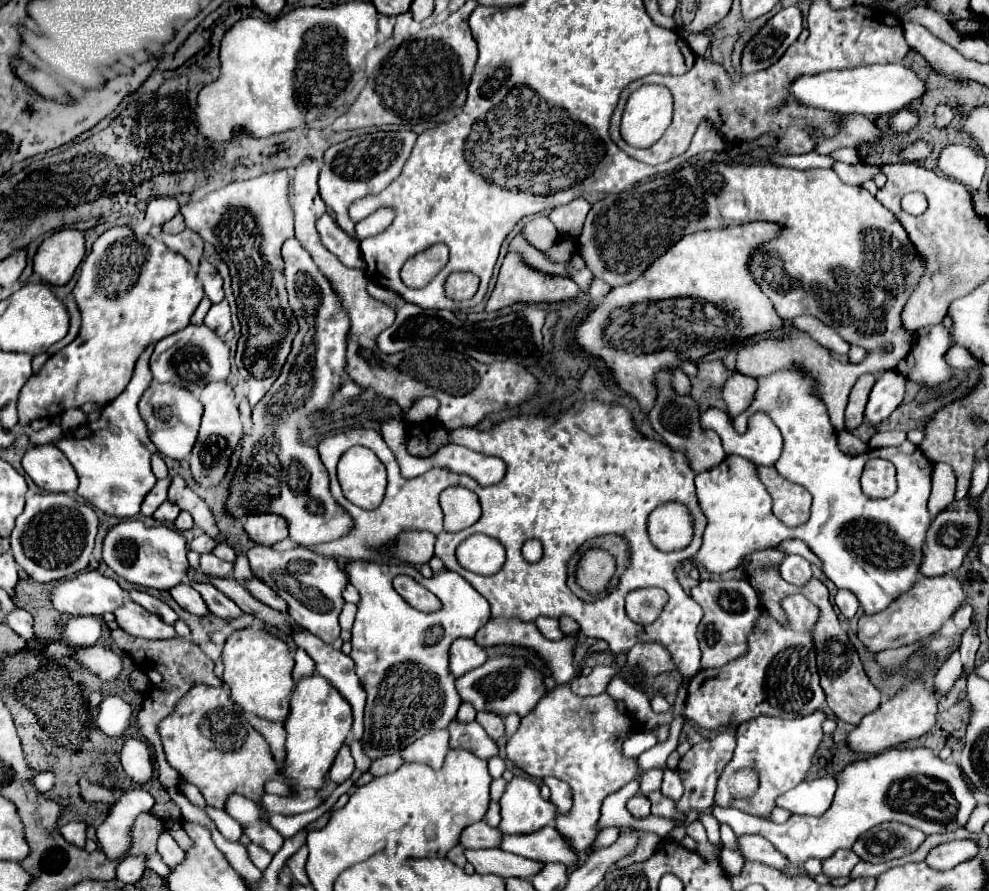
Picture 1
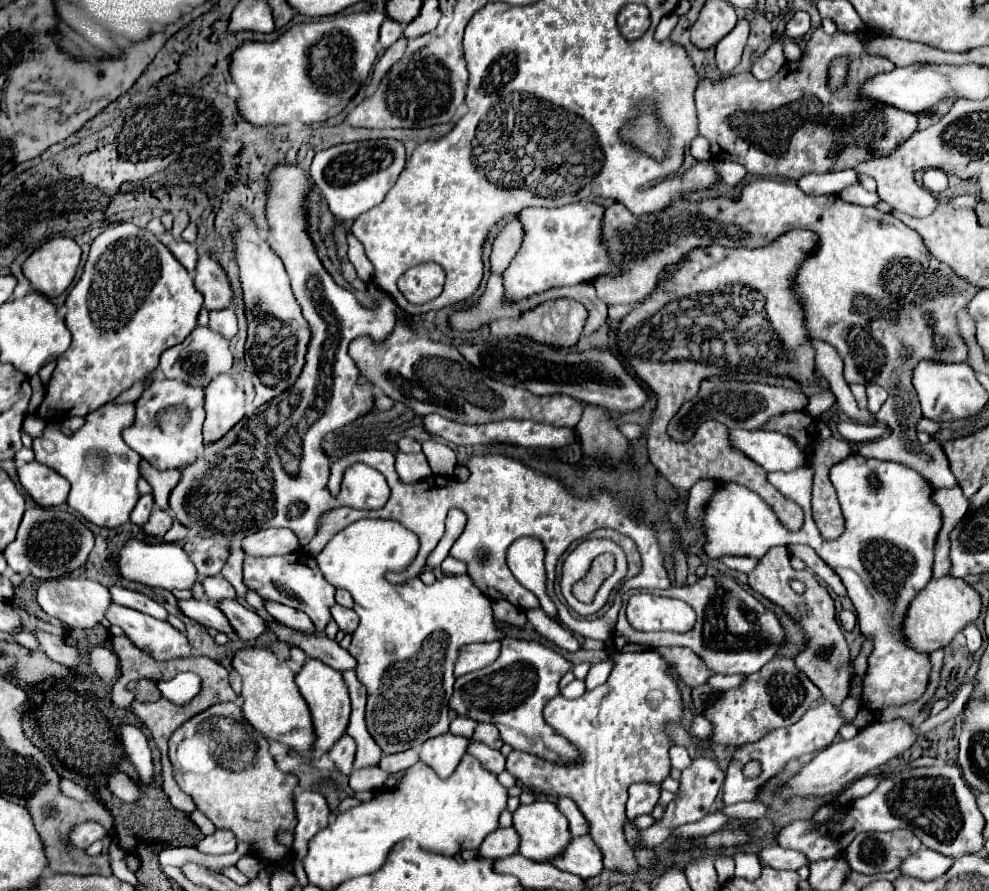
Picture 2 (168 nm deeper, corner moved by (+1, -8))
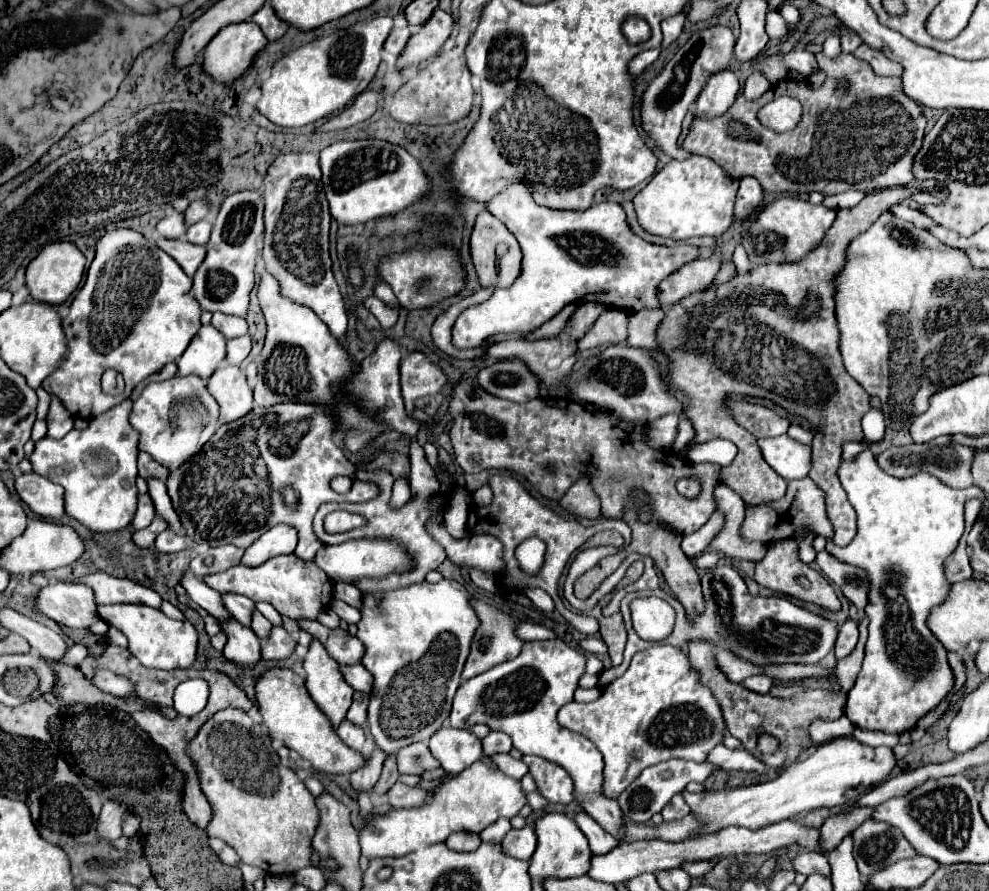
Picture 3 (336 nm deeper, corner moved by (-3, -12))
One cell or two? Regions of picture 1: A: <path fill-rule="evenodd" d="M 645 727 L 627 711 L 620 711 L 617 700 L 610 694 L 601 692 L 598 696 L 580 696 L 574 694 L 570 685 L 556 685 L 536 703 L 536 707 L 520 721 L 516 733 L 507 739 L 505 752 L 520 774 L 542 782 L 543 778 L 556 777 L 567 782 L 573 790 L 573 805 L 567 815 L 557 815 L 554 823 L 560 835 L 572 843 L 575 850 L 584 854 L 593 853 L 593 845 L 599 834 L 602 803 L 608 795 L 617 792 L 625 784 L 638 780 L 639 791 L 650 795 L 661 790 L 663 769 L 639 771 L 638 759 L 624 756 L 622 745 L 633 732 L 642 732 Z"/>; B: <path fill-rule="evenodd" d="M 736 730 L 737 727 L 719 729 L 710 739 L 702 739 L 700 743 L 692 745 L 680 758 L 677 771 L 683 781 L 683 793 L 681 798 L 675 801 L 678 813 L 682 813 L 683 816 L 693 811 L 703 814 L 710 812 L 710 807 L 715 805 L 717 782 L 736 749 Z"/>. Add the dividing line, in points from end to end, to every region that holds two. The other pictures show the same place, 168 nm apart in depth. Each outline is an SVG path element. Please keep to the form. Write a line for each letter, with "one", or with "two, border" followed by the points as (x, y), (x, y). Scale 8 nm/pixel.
A: one
B: one

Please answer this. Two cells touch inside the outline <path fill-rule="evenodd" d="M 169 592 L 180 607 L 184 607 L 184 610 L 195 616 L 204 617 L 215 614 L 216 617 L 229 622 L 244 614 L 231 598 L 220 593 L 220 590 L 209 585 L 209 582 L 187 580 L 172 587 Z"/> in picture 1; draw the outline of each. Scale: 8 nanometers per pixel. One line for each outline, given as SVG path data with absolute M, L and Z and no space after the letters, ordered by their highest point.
M187 581L189 586L192 586L194 590L197 590L202 595L210 614L215 614L216 617L223 618L227 622L234 618L240 618L244 614L242 609L231 598L220 593L220 590L216 587L209 585L209 582Z
M188 581L172 587L169 592L172 598L174 598L174 601L179 604L180 607L184 607L184 610L187 610L187 612L199 617L210 614L205 600L202 599L202 595L200 595L197 590L194 590L192 586L189 586Z

